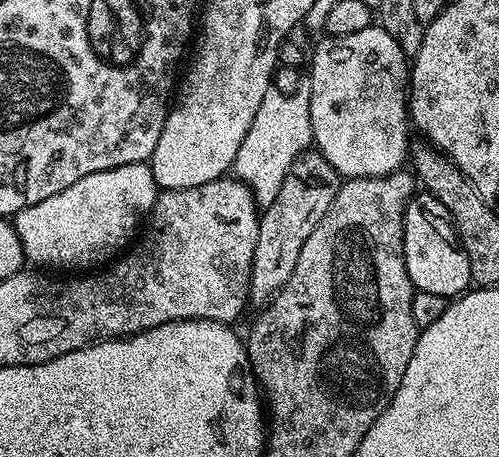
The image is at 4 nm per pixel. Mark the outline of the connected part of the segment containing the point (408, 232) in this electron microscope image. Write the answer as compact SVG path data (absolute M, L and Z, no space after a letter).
M414 194L405 206L405 216L401 224L403 225L403 257L407 265L407 277L413 282L416 290L423 293L439 293L446 297L457 297L470 290L473 274L469 268L467 253L461 248L461 238L457 236L451 213L447 213L445 206L434 195Z

